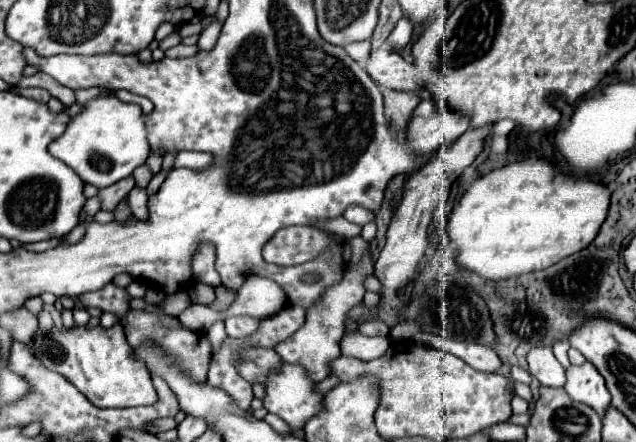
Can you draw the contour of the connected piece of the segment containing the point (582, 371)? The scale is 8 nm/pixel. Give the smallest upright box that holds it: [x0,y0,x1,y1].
[565,362,611,416]

